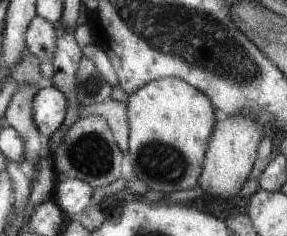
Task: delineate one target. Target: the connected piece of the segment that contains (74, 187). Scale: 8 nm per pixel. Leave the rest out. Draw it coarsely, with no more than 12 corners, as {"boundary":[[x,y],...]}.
{"boundary":[[61,180],[53,200],[65,217],[78,218],[92,203],[93,187]]}

